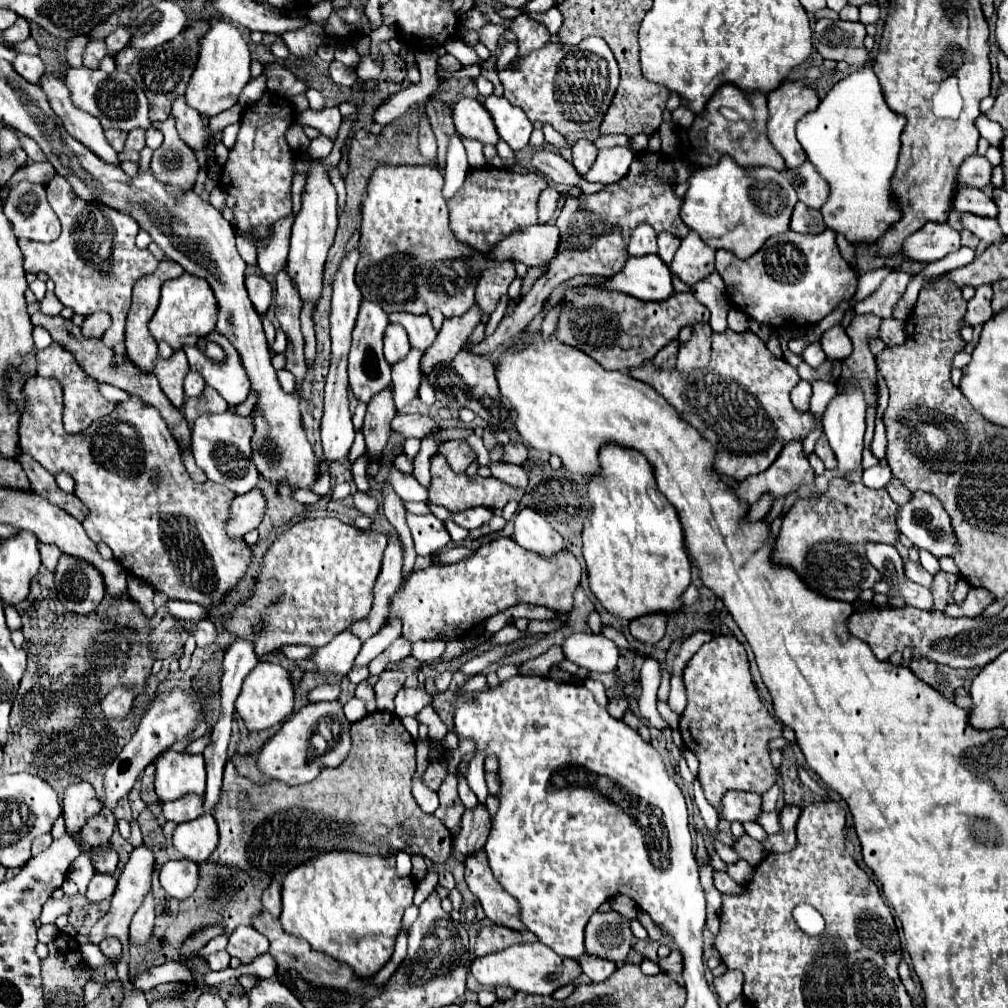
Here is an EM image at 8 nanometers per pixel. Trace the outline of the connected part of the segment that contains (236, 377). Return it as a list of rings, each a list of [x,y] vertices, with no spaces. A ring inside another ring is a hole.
[[[211,332],[199,344],[183,346],[183,350],[189,358],[191,370],[199,372],[205,378],[205,382],[209,386],[213,386],[227,400],[229,406],[237,406],[237,404],[245,402],[245,398],[249,396],[247,374],[239,362],[237,350],[231,346],[231,342],[227,342],[227,338],[223,338],[217,332]],[[205,342],[217,342],[225,350],[225,360],[215,362],[211,358],[207,358],[203,352]]]

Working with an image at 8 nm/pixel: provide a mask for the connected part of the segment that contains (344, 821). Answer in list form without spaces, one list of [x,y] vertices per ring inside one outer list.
[[[375,712],[351,724],[351,750],[347,758],[337,768],[323,770],[315,782],[303,786],[287,786],[281,782],[259,786],[249,782],[245,776],[239,776],[233,762],[227,762],[223,778],[223,802],[219,802],[219,810],[215,810],[219,846],[211,854],[211,860],[219,866],[247,872],[251,878],[273,878],[277,872],[285,876],[295,866],[327,850],[343,848],[381,856],[407,850],[409,854],[423,854],[435,864],[445,862],[452,854],[451,833],[437,816],[425,814],[417,806],[411,794],[413,772],[415,740],[405,730],[401,720],[389,712]]]

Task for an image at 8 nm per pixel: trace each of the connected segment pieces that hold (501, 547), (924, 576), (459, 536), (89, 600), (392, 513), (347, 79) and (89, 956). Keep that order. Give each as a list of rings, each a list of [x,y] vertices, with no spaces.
[[[497,538],[457,564],[433,564],[425,570],[411,572],[391,598],[387,620],[399,618],[403,624],[401,636],[409,642],[449,642],[461,638],[475,622],[487,620],[519,602],[541,604],[559,614],[569,612],[573,608],[573,592],[579,578],[581,566],[569,552],[545,560],[539,558],[539,554],[523,550],[511,538]]]
[[[907,558],[907,560],[905,560],[905,574],[907,574],[909,580],[913,580],[913,582],[925,586],[925,588],[931,588],[933,576],[931,576],[919,562],[913,562],[913,560]]]
[[[447,520],[447,522],[445,522],[445,528],[447,528],[447,532],[451,534],[453,542],[463,542],[463,540],[467,540],[467,538],[469,538],[469,530],[467,530],[467,528],[457,526],[457,524],[455,524],[455,522],[451,522],[451,520]]]
[[[61,554],[59,558],[55,570],[55,588],[63,606],[75,614],[93,612],[105,596],[101,572],[93,564],[77,560],[69,554]]]
[[[381,482],[381,496],[383,496],[383,514],[393,524],[397,534],[403,534],[401,538],[407,546],[407,554],[405,554],[405,576],[407,576],[413,570],[415,550],[411,542],[411,532],[407,530],[407,522],[405,522],[405,506],[389,482]]]
[[[335,60],[329,66],[329,76],[337,86],[347,86],[347,88],[351,88],[357,80],[355,70],[347,70],[347,66],[343,66],[341,62],[335,62]]]
[[[87,943],[80,946],[80,951],[83,956],[83,960],[89,967],[103,966],[103,965],[116,965],[120,962],[121,956],[119,956],[114,962],[108,959],[100,951],[99,946],[91,943]]]

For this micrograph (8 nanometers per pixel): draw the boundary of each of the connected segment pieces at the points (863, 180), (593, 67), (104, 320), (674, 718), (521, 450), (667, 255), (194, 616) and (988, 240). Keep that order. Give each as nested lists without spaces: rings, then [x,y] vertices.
[[[863,66],[839,80],[821,100],[815,112],[797,122],[797,140],[813,164],[831,164],[831,206],[823,206],[823,216],[831,218],[831,230],[847,236],[849,242],[875,242],[887,224],[899,220],[899,206],[891,206],[891,176],[897,166],[899,136],[905,118],[891,112],[885,104],[881,84],[871,66]]]
[[[587,38],[577,46],[565,46],[565,44],[553,44],[547,42],[543,48],[529,52],[527,56],[519,58],[517,66],[507,66],[503,72],[499,72],[499,80],[505,88],[505,98],[519,106],[529,120],[541,120],[543,124],[553,124],[557,132],[563,136],[569,132],[587,134],[591,130],[597,130],[603,122],[603,116],[615,96],[615,90],[619,86],[619,68],[617,60],[613,58],[611,48],[601,38]]]
[[[91,314],[85,318],[81,326],[81,334],[85,338],[101,338],[103,330],[107,330],[107,324],[111,324],[107,314]]]
[[[657,700],[657,709],[660,715],[669,723],[672,729],[679,728],[680,715],[673,712],[666,702]]]
[[[511,442],[505,446],[505,454],[503,454],[503,462],[511,462],[511,464],[525,464],[527,462],[527,448],[521,442]]]
[[[661,232],[657,238],[659,238],[659,252],[657,252],[659,258],[665,264],[671,264],[673,256],[675,256],[679,244],[681,244],[681,240],[675,234],[671,234],[671,232]]]
[[[169,600],[169,612],[193,624],[199,624],[201,620],[209,618],[209,610],[205,606],[195,602],[183,602],[183,600]]]
[[[969,212],[961,214],[961,224],[971,230],[975,236],[981,238],[981,242],[985,244],[995,244],[999,240],[1003,240],[1003,232],[999,230],[997,218],[981,218]]]

